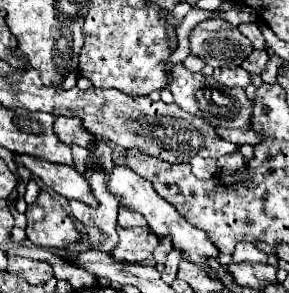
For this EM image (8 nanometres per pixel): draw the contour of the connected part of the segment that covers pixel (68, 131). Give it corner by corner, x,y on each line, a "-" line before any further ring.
58,117
54,123
56,135
62,143
66,145
80,145
86,149
94,149
94,139
92,133
88,133
82,125
80,125
80,117

